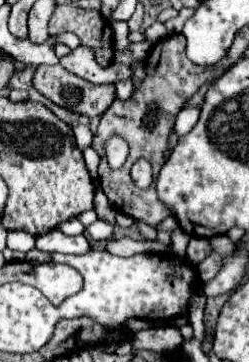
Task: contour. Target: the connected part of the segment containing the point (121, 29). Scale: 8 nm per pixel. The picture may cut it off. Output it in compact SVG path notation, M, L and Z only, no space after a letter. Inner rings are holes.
M115 21L111 23L111 29L113 29L113 41L115 41L115 49L127 49L129 41L127 41L127 23L125 21Z

